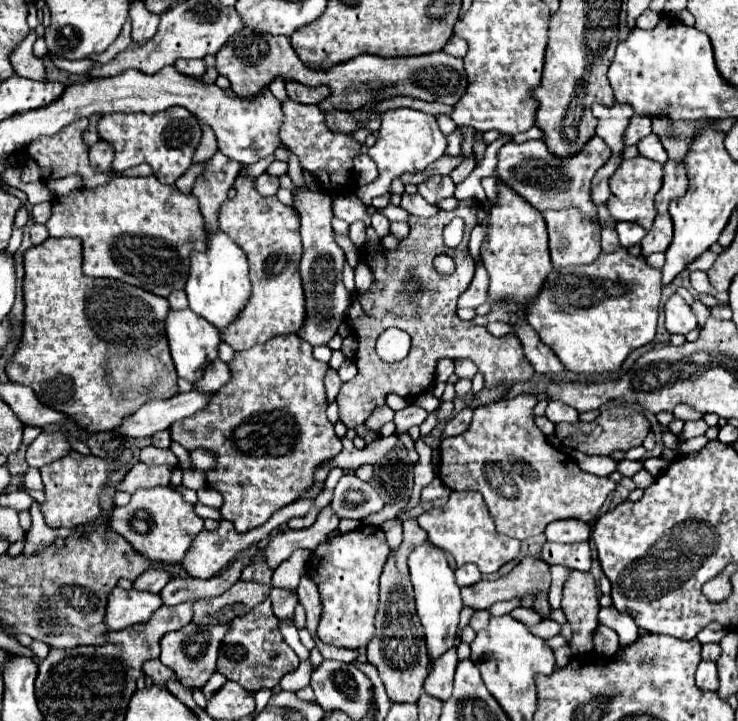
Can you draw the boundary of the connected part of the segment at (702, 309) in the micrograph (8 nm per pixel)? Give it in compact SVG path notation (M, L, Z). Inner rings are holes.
M694 300L694 304L692 304L692 312L694 312L694 316L698 318L698 326L702 328L706 323L706 319L710 316L710 310L702 303L700 300Z

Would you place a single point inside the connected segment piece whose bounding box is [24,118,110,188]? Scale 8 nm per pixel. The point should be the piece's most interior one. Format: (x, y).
(63, 154)

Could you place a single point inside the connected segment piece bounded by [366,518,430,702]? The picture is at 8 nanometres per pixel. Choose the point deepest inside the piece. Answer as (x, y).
(398, 651)

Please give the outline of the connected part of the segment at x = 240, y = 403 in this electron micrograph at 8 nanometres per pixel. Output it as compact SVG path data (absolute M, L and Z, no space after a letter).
M298 334L276 336L266 344L236 352L228 366L232 370L232 380L210 398L208 408L186 420L174 422L170 430L172 440L182 444L186 450L200 446L218 456L218 466L208 474L208 484L224 496L224 504L220 508L222 518L230 520L238 532L248 532L262 526L278 508L300 498L300 494L312 486L316 466L338 456L342 442L334 434L334 424L326 418L328 400L322 378L328 364L314 360L312 346Z

